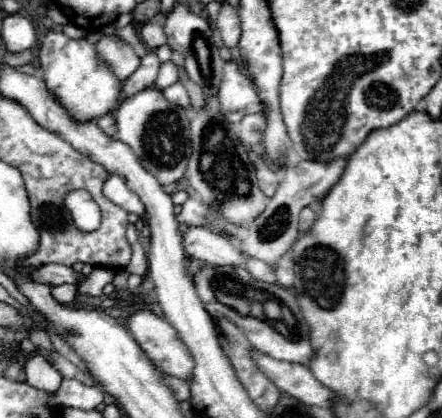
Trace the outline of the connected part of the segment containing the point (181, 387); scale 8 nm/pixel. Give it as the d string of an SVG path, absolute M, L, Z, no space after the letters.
M165 377L165 381L171 385L171 389L175 391L175 397L179 401L187 401L191 397L191 389L189 389L189 383L187 381L175 379L175 377Z

